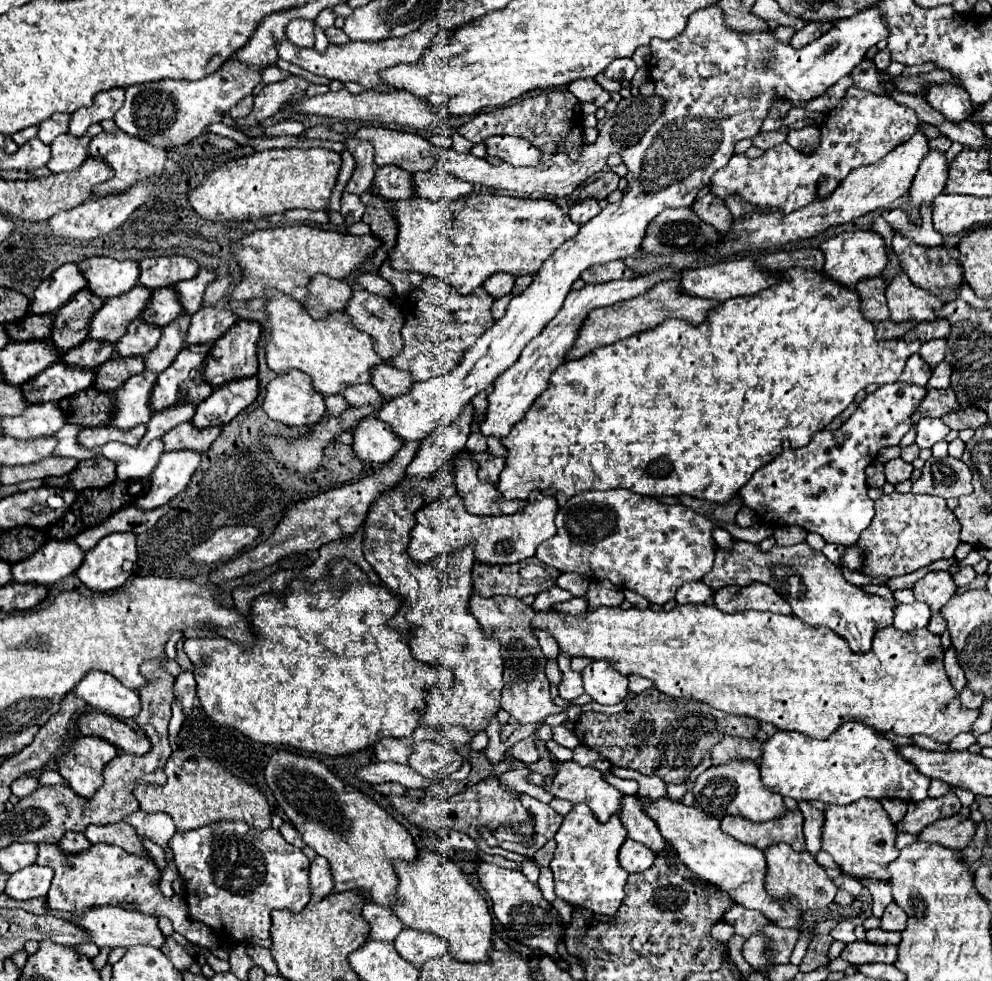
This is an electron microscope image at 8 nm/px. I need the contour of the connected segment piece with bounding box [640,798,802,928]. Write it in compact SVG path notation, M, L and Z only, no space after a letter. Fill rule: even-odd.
M660 798L656 800L658 804L652 804L652 800L640 800L646 816L650 816L664 840L674 848L676 856L680 862L684 862L698 878L716 884L718 888L724 888L734 902L760 910L766 918L774 920L776 926L780 928L798 928L800 924L800 910L796 908L796 900L774 900L772 896L766 894L764 890L764 874L766 874L766 858L764 852L750 846L736 842L732 836L724 834L720 830L720 820L706 814L704 810L696 806L684 806L682 802L670 800L670 798Z

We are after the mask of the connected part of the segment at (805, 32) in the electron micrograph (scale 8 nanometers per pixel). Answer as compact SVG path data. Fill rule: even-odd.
M808 22L802 30L798 30L798 32L792 36L792 40L790 40L792 48L802 48L802 46L810 44L812 40L816 40L816 38L820 38L824 32L828 32L830 26L832 26L830 22Z

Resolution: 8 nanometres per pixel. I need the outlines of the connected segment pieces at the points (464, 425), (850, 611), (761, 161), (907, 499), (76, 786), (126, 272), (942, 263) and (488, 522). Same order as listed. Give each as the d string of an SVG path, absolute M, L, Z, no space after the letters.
M472 404L456 418L452 424L438 426L430 436L426 436L416 452L414 460L406 468L408 478L432 478L444 468L456 454L460 454L470 436L472 424Z
M736 540L730 552L724 552L722 548L716 550L714 568L702 578L702 582L708 584L712 590L730 584L768 584L790 602L794 614L802 622L834 630L850 644L852 652L856 654L868 652L872 648L876 632L892 626L892 610L896 606L896 602L886 602L880 596L866 594L858 586L846 582L840 568L834 566L822 552L812 552L806 542L794 546L774 546L768 552L760 552L756 544Z
M848 88L840 103L826 112L826 122L822 124L820 146L804 154L784 142L778 148L770 148L760 158L748 158L744 154L734 154L732 160L720 172L714 172L710 180L710 194L726 200L730 196L740 196L754 208L778 208L782 214L790 214L808 206L816 198L818 180L824 176L844 180L852 170L868 166L884 158L894 146L906 142L918 128L918 116L912 108L896 104L890 96L878 96L860 88Z
M884 494L874 502L876 516L872 524L860 534L858 548L864 554L862 574L868 578L880 576L904 576L936 560L954 558L954 550L960 546L960 522L946 506L944 498L928 494Z
M80 736L70 746L68 754L58 760L58 772L78 796L90 800L104 784L104 764L116 756L118 750L110 742L96 736Z
M94 256L78 262L78 266L88 280L88 288L104 300L128 292L138 284L140 278L140 266L134 260Z
M894 234L892 248L894 254L900 258L908 278L914 284L938 294L944 302L954 298L954 286L964 284L962 268L954 258L948 256L948 250L944 246L924 248L920 244L914 244L912 240L906 240L900 234Z
M460 496L436 498L416 512L416 526L410 532L412 540L408 546L408 554L416 562L430 562L436 556L454 554L456 550L474 544L476 562L514 564L534 556L538 544L556 534L556 512L558 504L554 496L542 496L532 504L526 504L524 510L510 516L474 516L464 510L464 502Z

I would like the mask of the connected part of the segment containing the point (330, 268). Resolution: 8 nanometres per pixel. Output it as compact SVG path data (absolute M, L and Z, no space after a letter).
M308 224L258 230L244 236L234 244L232 254L244 270L244 280L234 288L232 298L252 300L264 298L266 290L280 290L298 302L308 298L308 284L316 274L326 274L330 278L346 278L364 260L368 260L382 242L376 236L352 236L342 232L330 232L312 228Z

